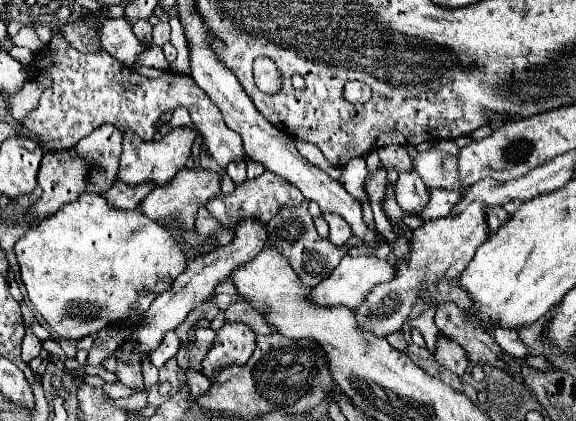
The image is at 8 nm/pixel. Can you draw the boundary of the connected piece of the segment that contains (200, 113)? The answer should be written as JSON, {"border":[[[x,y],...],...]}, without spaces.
{"border":[[[60,28],[52,30],[48,50],[36,54],[36,60],[30,62],[30,72],[34,78],[50,76],[52,86],[44,88],[38,108],[32,110],[22,124],[30,132],[30,138],[50,152],[72,150],[84,136],[102,124],[112,124],[122,134],[130,130],[146,142],[154,140],[154,132],[164,122],[164,116],[182,106],[190,112],[194,128],[204,138],[204,148],[222,168],[226,168],[230,162],[248,160],[238,134],[234,134],[234,130],[222,122],[220,110],[210,102],[210,98],[206,98],[206,94],[202,94],[194,78],[186,74],[168,70],[156,80],[146,78],[122,66],[116,58],[106,54],[106,50],[90,54],[78,52],[68,44]]]}

